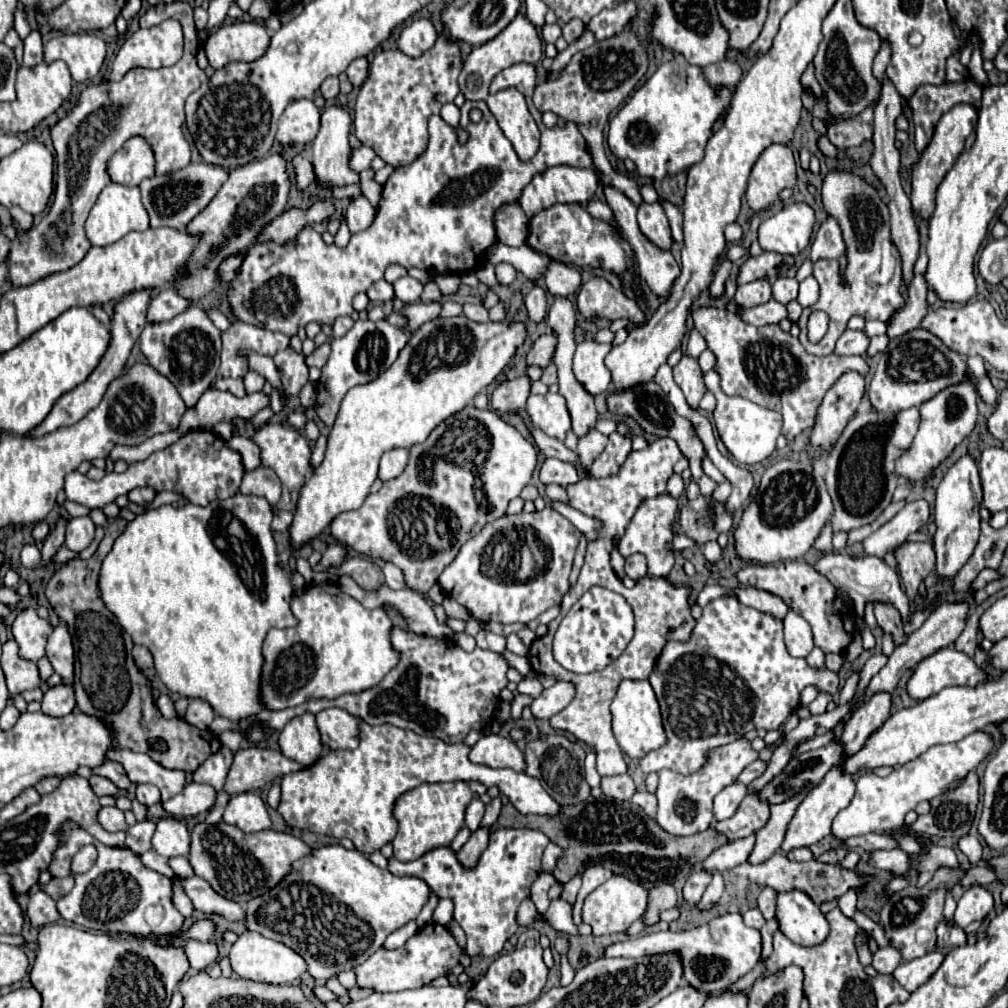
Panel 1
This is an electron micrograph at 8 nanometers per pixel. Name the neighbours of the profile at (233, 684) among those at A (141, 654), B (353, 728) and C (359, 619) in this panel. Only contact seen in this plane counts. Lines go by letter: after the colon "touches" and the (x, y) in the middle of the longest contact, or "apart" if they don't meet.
A: touches (149, 651)
B: apart
C: touches (262, 645)

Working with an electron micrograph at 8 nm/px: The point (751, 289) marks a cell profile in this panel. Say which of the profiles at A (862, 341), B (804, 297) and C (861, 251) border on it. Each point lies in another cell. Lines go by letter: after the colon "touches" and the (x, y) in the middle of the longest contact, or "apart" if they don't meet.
A: apart
B: apart
C: apart

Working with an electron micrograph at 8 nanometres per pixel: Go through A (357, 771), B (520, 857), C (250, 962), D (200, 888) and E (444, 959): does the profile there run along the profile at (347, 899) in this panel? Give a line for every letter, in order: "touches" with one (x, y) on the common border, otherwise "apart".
A: touches (361, 852)
B: touches (410, 875)
C: touches (281, 943)
D: touches (244, 913)
E: touches (368, 957)

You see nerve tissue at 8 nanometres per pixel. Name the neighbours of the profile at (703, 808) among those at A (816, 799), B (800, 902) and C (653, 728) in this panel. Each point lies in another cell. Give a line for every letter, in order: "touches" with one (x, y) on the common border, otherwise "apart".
A: apart
B: apart
C: apart

